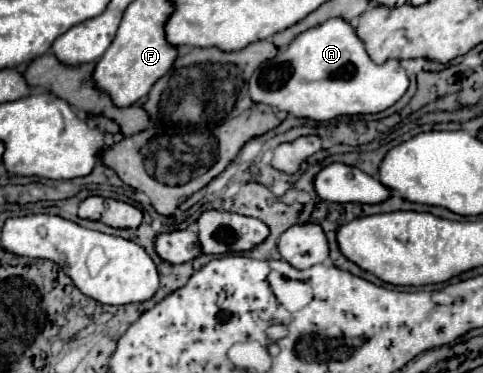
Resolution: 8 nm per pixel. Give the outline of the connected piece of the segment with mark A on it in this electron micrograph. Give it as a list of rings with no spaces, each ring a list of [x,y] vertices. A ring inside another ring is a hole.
[[[332,17],[300,33],[274,59],[262,63],[250,79],[250,97],[296,117],[328,121],[338,115],[384,111],[406,93],[408,83],[410,79],[398,59],[388,59],[382,65],[374,63],[352,23]]]

